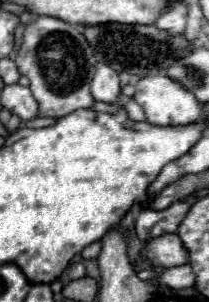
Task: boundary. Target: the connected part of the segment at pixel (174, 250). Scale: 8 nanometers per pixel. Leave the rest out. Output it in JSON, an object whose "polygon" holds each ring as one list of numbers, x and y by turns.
{"polygon":[[175,233,147,241,147,257,153,261,155,267,165,267,165,269,189,263,189,253,179,235]]}

